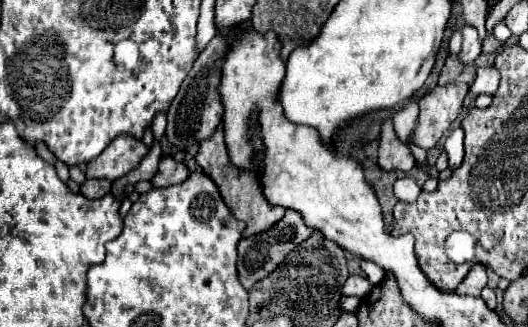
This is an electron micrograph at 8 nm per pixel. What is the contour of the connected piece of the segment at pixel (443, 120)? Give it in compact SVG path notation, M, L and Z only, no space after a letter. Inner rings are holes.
M448 83L424 95L420 99L420 117L414 141L424 149L432 149L450 127L450 123L458 117L466 95L466 83Z

